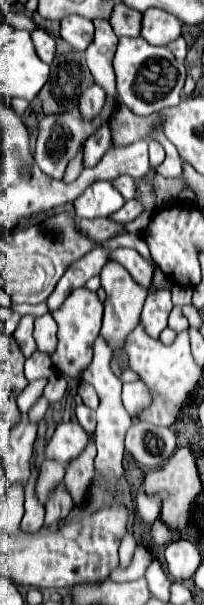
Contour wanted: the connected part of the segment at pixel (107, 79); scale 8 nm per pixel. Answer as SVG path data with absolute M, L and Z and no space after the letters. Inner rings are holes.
M95 19L93 23L95 23L95 39L85 51L87 67L93 73L95 83L99 83L109 97L115 97L117 89L111 61L117 49L117 37L107 19Z

